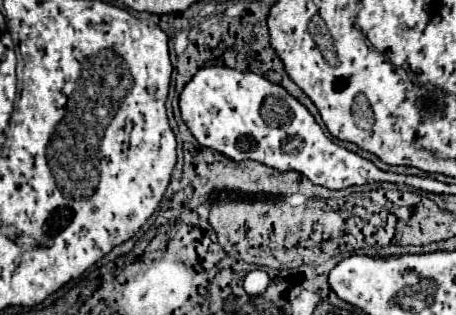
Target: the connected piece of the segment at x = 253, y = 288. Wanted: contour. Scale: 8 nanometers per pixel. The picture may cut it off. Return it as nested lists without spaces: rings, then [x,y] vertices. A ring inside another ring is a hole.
[[[254,269],[254,271],[250,271],[250,273],[246,275],[246,279],[244,279],[244,291],[246,291],[250,297],[258,297],[258,295],[262,295],[262,293],[266,291],[268,283],[270,283],[268,273],[262,271],[262,269]]]

